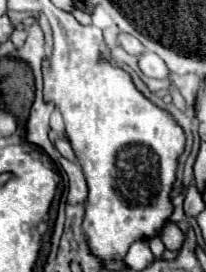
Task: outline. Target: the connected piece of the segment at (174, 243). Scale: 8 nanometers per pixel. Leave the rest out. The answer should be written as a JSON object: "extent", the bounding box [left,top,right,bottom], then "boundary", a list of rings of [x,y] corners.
{"extent":[161,223,185,251],"boundary":[[[167,223],[165,229],[163,229],[163,233],[161,233],[161,239],[163,239],[163,243],[165,243],[167,249],[179,251],[181,245],[183,245],[185,235],[183,235],[183,231],[175,223]]]}

